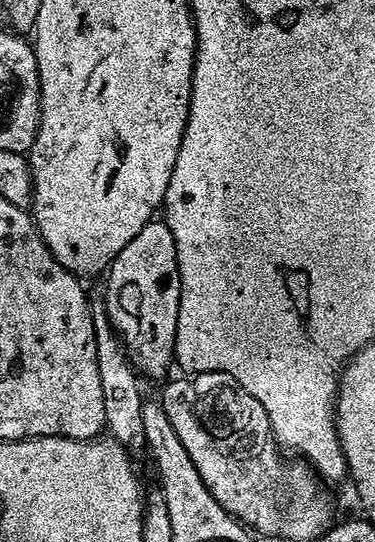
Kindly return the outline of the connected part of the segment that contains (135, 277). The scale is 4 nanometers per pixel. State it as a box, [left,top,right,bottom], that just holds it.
[104,221,181,380]

